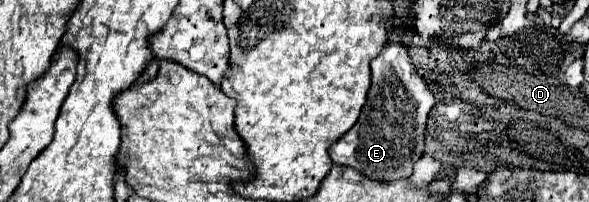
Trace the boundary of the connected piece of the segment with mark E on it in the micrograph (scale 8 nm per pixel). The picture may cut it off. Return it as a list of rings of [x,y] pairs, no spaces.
[[[389,36],[385,48],[371,60],[371,88],[367,102],[349,134],[343,134],[331,148],[335,164],[349,166],[365,178],[377,182],[395,182],[409,178],[413,164],[425,152],[425,124],[435,104],[427,84],[415,72],[411,58],[397,36]]]

